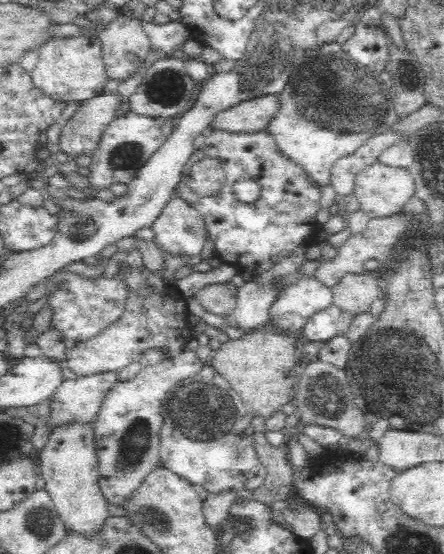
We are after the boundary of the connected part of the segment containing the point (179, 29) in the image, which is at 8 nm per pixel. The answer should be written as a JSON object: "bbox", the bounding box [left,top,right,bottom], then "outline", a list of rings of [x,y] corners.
{"bbox":[138,18,192,56],"outline":[[[140,18],[138,23],[150,38],[151,49],[161,50],[167,56],[173,55],[188,38],[192,37],[186,24],[181,20],[159,25],[153,23],[153,21],[147,22]]]}

